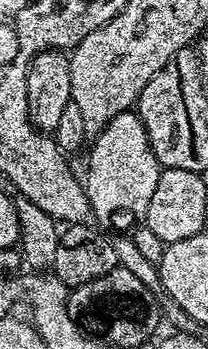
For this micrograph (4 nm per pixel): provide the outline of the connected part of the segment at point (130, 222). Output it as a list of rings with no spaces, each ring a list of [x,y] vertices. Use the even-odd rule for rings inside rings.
[[[135,112],[119,114],[106,124],[99,134],[95,135],[92,151],[88,154],[88,180],[86,189],[88,195],[91,217],[97,218],[104,226],[116,225],[124,230],[137,225],[136,218],[143,219],[148,212],[150,196],[154,196],[154,188],[158,184],[158,176],[161,165],[157,162],[154,152],[148,144],[148,137],[144,132],[144,126],[140,123],[140,115]]]

